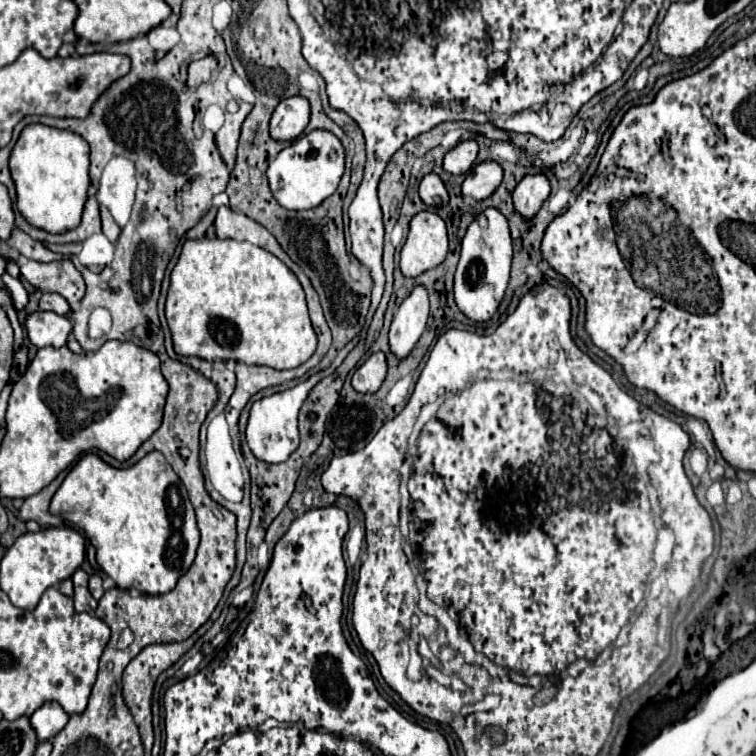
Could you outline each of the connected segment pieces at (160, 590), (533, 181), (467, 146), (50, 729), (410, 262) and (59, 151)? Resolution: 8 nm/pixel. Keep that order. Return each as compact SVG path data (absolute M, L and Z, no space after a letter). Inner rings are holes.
M159 451L147 453L139 463L127 469L115 469L97 455L85 455L69 471L51 501L51 513L77 525L97 549L99 567L121 589L137 589L147 595L163 595L175 589L177 581L189 571L199 547L199 529L189 495Z
M525 175L513 191L515 209L525 219L531 219L539 211L543 201L549 197L549 193L551 185L545 175Z
M467 139L467 141L461 141L459 145L455 145L443 159L443 169L451 175L461 175L461 173L467 173L475 159L477 159L477 153L479 153L479 145L475 139Z
M47 701L31 715L31 725L37 731L39 741L55 737L69 721L67 711L57 701Z
M421 211L411 219L409 237L401 249L401 271L405 277L437 267L449 249L445 221L435 211Z
M31 123L21 131L11 151L9 169L17 187L17 209L31 225L63 233L81 223L89 189L89 145L81 135Z

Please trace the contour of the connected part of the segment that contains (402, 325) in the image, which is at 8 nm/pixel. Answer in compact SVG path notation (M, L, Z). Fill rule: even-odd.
M417 285L411 295L399 305L391 331L389 331L389 345L391 351L403 359L415 347L417 339L421 337L425 323L429 317L429 295L423 285Z

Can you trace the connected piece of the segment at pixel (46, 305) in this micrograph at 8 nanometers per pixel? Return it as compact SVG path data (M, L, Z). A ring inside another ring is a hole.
M45 293L45 295L41 297L39 307L41 307L43 311L53 311L53 313L57 313L57 315L69 315L69 313L71 313L71 305L67 303L67 299L61 297L61 295L57 295L57 293Z

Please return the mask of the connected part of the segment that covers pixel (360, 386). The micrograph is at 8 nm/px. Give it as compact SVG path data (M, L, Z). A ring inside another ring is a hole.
M371 353L369 359L353 373L353 389L359 393L375 393L387 375L385 353Z

